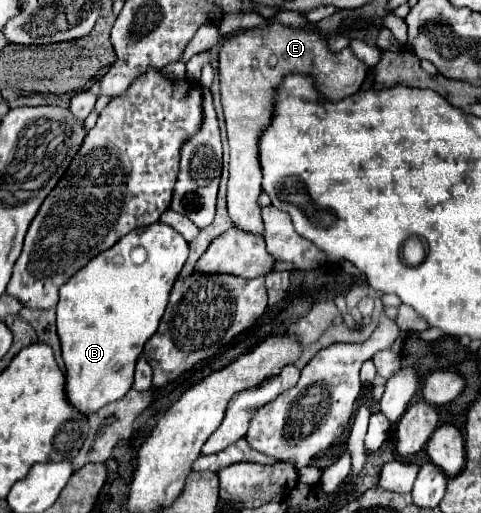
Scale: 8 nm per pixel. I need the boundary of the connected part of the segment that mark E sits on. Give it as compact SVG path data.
M270 18L264 26L238 30L222 42L218 52L218 76L224 120L230 142L230 178L228 178L228 212L232 222L246 232L262 234L262 216L258 196L262 192L262 170L258 162L258 134L268 126L272 116L274 86L288 72L314 74L318 90L330 100L346 98L360 90L368 66L352 54L350 48L330 52L326 38L312 24L284 26Z

